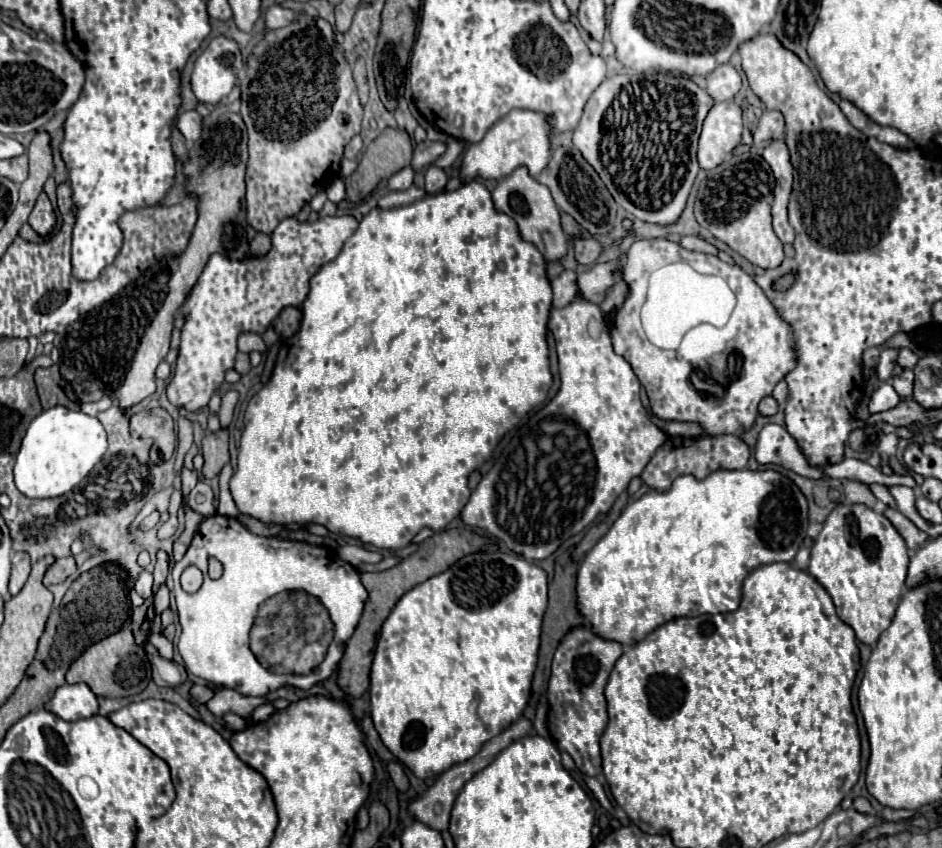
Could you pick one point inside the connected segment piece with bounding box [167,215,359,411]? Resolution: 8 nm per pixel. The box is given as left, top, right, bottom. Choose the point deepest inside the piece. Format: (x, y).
(231, 297)

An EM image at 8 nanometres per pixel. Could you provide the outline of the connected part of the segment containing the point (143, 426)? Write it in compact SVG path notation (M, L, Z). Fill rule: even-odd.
M157 407L157 409L147 409L131 415L129 429L131 435L151 437L151 439L157 437L157 441L163 441L163 461L171 459L177 439L173 433L173 419L165 409Z

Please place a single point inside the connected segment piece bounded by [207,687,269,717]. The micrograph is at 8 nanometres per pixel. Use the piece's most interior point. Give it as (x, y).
(225, 700)

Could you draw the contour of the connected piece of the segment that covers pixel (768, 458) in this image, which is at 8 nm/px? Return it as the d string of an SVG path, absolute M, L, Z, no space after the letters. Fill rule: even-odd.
M769 423L761 429L757 445L755 445L755 457L761 465L775 463L775 465L793 469L795 473L803 477L813 477L813 479L825 477L819 469L813 469L807 463L807 459L799 451L797 441L789 435L789 431L783 425Z

